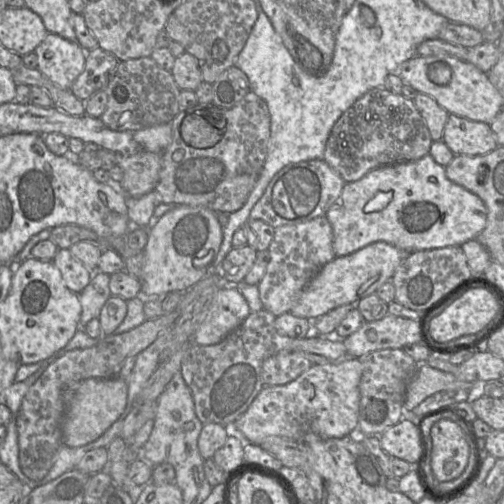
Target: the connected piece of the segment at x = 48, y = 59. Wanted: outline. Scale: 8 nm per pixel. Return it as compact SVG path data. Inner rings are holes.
M48 32L34 52L38 58L37 69L63 89L70 89L85 67L86 51L77 41L58 34Z

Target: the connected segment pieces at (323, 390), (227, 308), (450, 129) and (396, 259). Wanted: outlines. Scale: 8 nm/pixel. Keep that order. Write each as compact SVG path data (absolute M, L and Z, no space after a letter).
M347 357L339 362L331 362L325 364L313 364L309 369L303 372L295 380L278 386L264 386L259 394L255 397L252 403L249 405L247 410L241 414L234 422L233 428L241 433L245 442L254 443L261 445L265 438L269 436L281 436L284 438L289 438L294 441L302 441L303 436L308 432L313 432L322 438L342 438L354 433L357 430L358 419L359 419L359 403L360 403L360 392L359 385L363 373L363 366L357 357Z
M238 287L221 288L215 294L192 341L201 346L217 344L237 329L250 313L249 305Z
M449 114L442 141L454 155L481 156L498 147L490 124Z
M378 241L352 254L336 256L310 280L294 301L289 313L312 321L337 307L357 303L360 299L374 294L385 282L391 281L395 270L407 254L409 253L387 242Z

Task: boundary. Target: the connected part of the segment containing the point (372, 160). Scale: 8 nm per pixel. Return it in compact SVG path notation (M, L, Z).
M374 88L359 98L334 124L323 160L345 182L353 182L368 172L399 162L415 161L429 154L433 140L413 100Z

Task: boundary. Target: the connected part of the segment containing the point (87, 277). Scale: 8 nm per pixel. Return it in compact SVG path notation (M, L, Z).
M58 249L53 264L61 272L65 286L73 293L80 294L89 284L94 272L88 271L69 249Z

